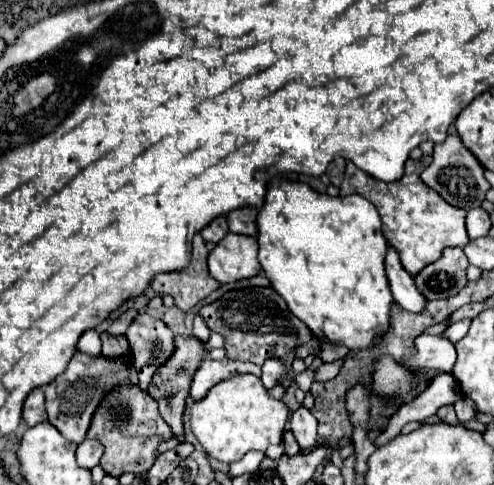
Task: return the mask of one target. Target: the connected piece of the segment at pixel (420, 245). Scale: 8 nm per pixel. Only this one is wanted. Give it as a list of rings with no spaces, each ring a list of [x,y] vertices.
[[[418,160],[406,162],[406,172],[400,180],[392,182],[392,188],[388,182],[382,182],[378,178],[372,178],[364,170],[356,168],[352,162],[346,162],[346,176],[340,184],[340,196],[348,194],[362,194],[368,198],[382,218],[382,232],[390,246],[394,246],[400,252],[402,266],[414,276],[430,262],[436,262],[446,246],[464,246],[468,242],[466,226],[464,226],[464,208],[450,206],[438,192],[428,188],[420,180],[420,172],[426,164]]]

